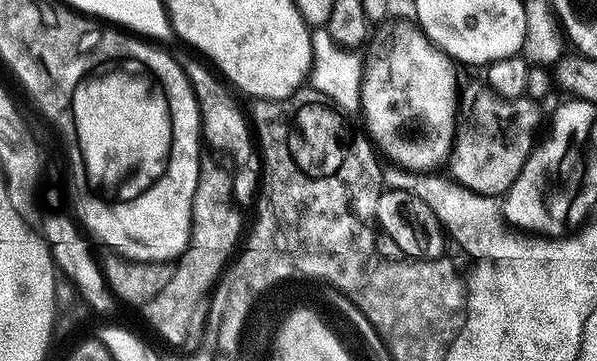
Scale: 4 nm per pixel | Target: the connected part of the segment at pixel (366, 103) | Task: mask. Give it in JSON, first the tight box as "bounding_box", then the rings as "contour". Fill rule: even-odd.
{"bounding_box":[360,18,461,174],"contour":[[[396,18],[388,19],[386,22],[378,25],[370,33],[369,39],[365,45],[365,55],[362,57],[363,63],[363,80],[360,83],[360,105],[363,110],[363,120],[365,131],[374,147],[378,149],[384,157],[388,156],[392,161],[392,165],[398,166],[408,172],[421,172],[424,174],[430,173],[438,164],[446,165],[450,161],[457,137],[457,120],[455,124],[455,115],[460,115],[461,104],[459,108],[459,76],[455,73],[457,69],[456,61],[447,56],[441,49],[433,43],[428,36],[419,29],[418,24],[407,20],[395,20]]]}

